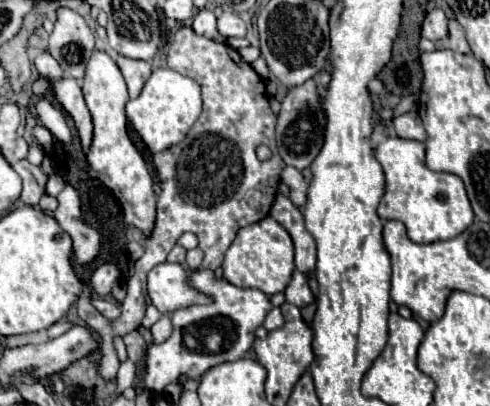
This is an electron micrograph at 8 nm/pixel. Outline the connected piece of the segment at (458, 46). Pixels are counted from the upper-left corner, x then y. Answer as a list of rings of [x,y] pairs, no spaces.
[[[450,20],[450,36],[448,36],[448,48],[454,50],[454,52],[462,52],[462,54],[468,54],[470,48],[468,48],[468,42],[464,38],[464,30],[462,26],[456,22],[456,20]]]

